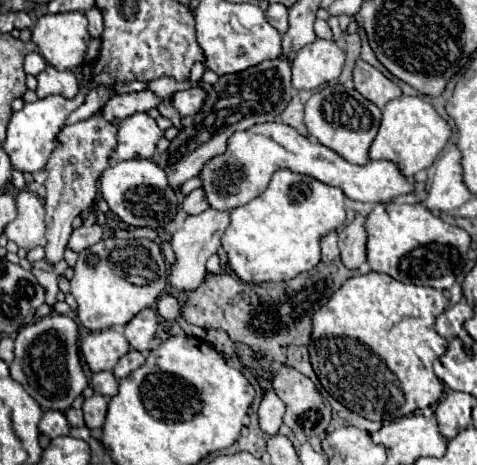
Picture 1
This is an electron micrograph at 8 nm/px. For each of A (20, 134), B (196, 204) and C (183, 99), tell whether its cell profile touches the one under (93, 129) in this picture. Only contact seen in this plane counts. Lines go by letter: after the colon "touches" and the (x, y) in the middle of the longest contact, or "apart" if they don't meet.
A: touches (54, 148)
B: apart
C: apart

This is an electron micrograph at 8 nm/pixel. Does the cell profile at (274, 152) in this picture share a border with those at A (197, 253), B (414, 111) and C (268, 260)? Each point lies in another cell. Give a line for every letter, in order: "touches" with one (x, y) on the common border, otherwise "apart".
A: touches (219, 209)
B: touches (394, 163)
C: touches (298, 173)

